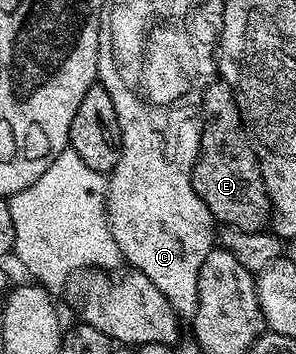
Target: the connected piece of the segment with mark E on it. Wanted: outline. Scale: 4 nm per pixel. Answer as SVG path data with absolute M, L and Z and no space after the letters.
M221 81L210 83L202 98L202 149L194 163L192 185L196 189L198 199L208 205L219 224L241 231L260 231L267 226L271 218L270 198L266 195L266 186L258 168L255 144L248 138L247 130L243 126L238 95L228 84Z

